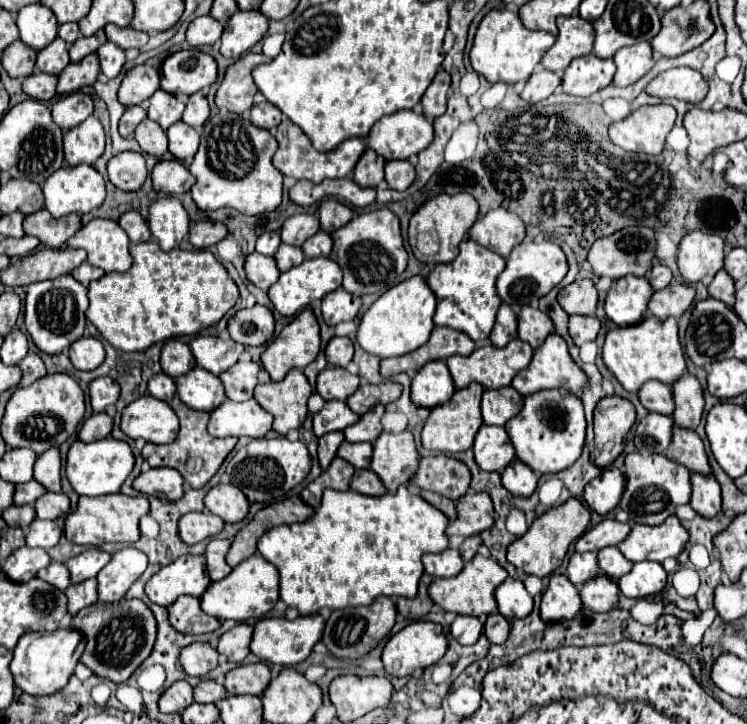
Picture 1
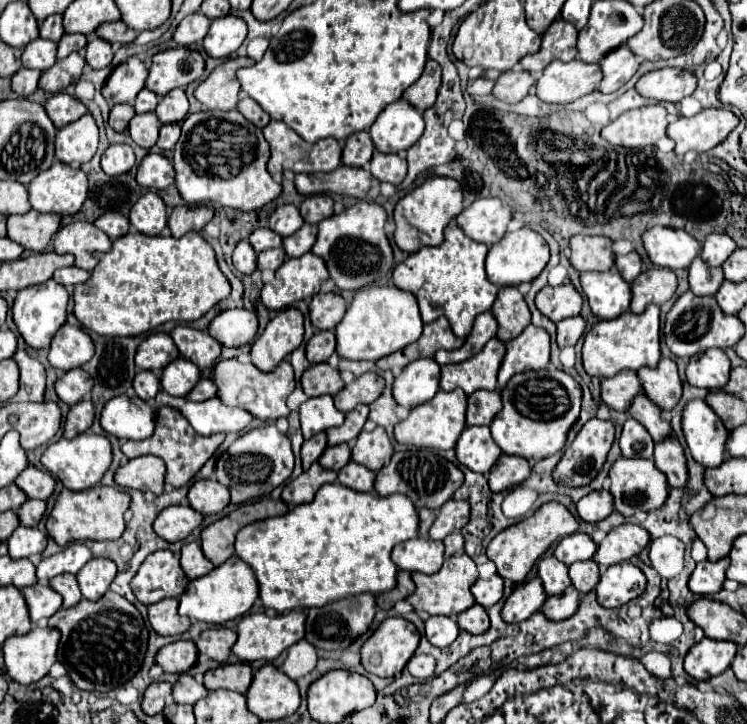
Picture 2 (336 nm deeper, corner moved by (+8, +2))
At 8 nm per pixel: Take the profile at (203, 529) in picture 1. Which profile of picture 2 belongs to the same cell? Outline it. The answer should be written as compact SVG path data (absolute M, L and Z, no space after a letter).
M172 505L158 513L154 521L154 531L158 537L168 543L176 543L186 539L198 525L202 523L202 515L198 515L188 505Z

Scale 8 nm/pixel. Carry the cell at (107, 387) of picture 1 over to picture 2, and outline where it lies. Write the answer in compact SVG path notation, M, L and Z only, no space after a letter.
M74 369L74 371L66 371L58 381L56 381L56 393L58 397L68 403L74 405L78 401L82 401L84 397L88 397L90 389L92 389L92 381L90 375L84 369Z

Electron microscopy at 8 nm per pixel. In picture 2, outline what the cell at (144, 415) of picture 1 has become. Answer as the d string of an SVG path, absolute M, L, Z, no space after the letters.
M112 397L100 415L100 425L118 439L146 439L154 433L154 411L138 397Z

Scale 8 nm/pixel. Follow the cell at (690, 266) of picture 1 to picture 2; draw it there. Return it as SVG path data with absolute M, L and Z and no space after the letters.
M652 227L642 235L644 249L656 267L686 269L698 257L702 245L682 229Z

